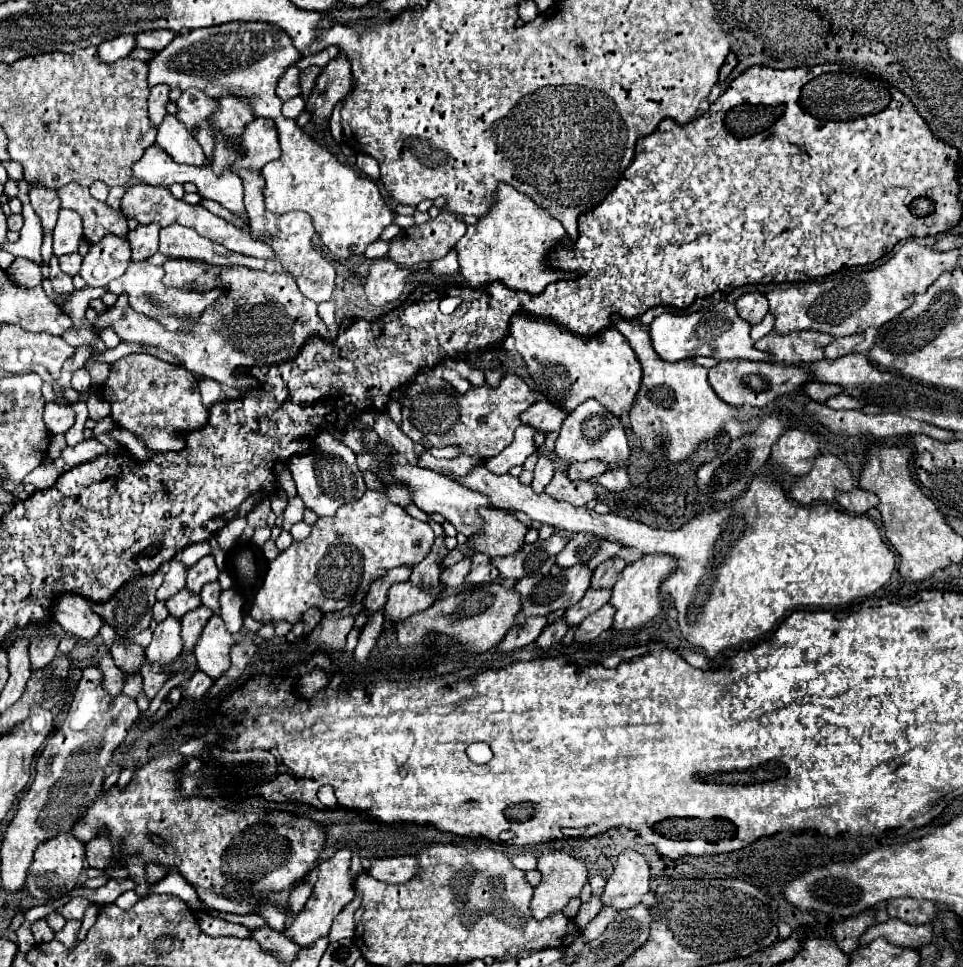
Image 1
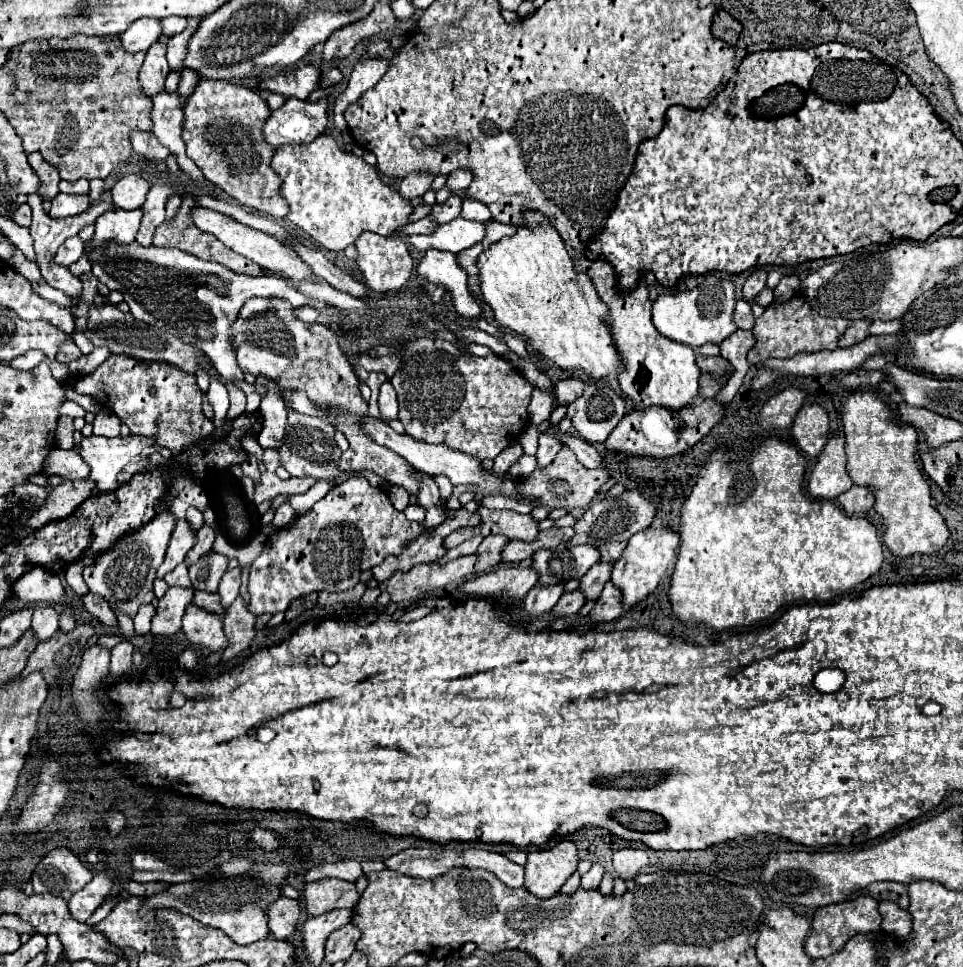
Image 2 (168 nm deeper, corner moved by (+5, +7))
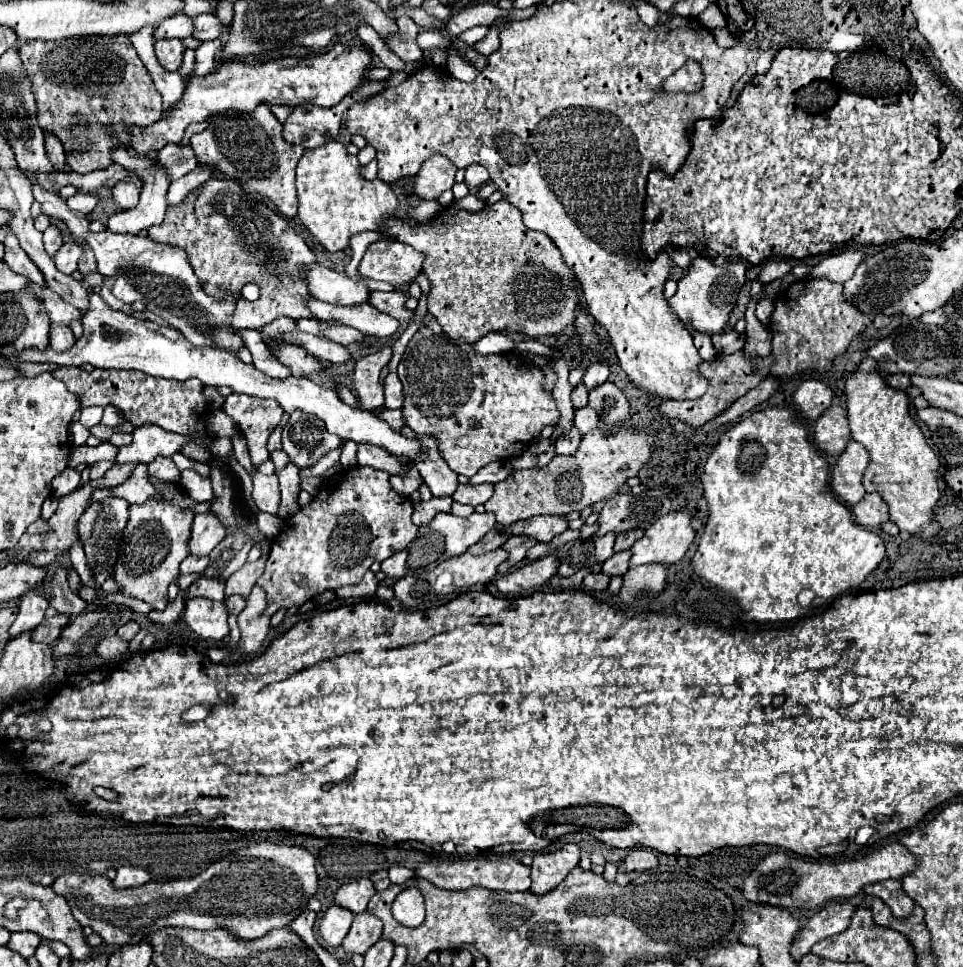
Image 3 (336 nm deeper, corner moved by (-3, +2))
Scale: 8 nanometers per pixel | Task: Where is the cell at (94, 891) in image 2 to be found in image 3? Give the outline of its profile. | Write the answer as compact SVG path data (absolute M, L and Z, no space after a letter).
M120 867L118 869L118 875L114 879L114 885L124 889L124 887L138 887L138 885L144 885L148 883L152 877L140 869L140 867Z

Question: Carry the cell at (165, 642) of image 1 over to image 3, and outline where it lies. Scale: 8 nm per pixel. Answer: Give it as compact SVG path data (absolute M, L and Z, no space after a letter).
M202 577L198 579L196 583L192 583L188 587L188 593L186 593L186 599L188 597L208 597L208 599L218 599L218 601L224 601L224 585L226 581L224 579L214 579L214 577Z

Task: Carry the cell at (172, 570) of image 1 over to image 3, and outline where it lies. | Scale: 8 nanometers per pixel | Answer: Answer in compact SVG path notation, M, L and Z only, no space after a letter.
M208 511L200 513L194 517L194 527L192 527L192 541L190 541L190 555L204 557L208 555L224 537L226 537L224 525L218 521L218 517Z

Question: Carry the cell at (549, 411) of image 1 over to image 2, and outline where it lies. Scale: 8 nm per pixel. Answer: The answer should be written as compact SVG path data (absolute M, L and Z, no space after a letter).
M566 378L552 386L552 398L554 406L568 406L572 404L584 390L584 382L578 378Z

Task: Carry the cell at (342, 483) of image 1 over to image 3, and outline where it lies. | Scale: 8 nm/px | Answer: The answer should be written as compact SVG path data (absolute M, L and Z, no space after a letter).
M300 409L290 415L282 431L282 451L300 469L316 465L320 457L336 449L340 443L340 437L330 435L324 429L324 421L318 417L308 417L308 413Z

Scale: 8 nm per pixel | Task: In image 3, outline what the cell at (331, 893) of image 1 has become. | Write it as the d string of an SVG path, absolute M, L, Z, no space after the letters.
M356 879L350 881L348 885L342 885L334 897L334 901L340 907L350 909L352 913L362 913L368 907L368 901L372 899L372 895L376 893L374 883L370 879Z

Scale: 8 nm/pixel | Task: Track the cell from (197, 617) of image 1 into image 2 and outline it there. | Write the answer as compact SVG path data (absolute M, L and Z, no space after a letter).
M196 592L192 604L210 610L210 612L224 612L222 604L220 604L220 596L218 594L210 594L210 592Z

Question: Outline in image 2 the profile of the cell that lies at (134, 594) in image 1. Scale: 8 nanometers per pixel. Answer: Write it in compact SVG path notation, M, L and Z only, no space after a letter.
M162 506L158 508L156 518L144 524L144 528L134 530L124 538L120 538L116 546L112 546L106 554L98 556L94 564L88 564L84 568L84 582L88 584L90 592L102 596L112 610L120 610L128 616L134 616L140 606L150 604L154 600L152 582L156 578L158 566L164 562L164 554L174 524L176 524L176 516Z

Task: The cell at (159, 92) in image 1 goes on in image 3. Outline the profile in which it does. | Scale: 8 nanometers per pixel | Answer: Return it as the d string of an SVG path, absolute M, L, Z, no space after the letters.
M172 39L172 41L156 41L154 43L156 49L156 57L160 61L160 65L166 71L176 71L182 65L182 53L184 53L184 45L182 39Z

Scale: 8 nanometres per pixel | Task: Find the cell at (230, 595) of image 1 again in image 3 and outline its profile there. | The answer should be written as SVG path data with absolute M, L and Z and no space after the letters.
M260 557L258 561L246 563L234 575L230 575L228 581L226 581L226 597L236 595L236 593L242 595L242 597L248 597L248 593L256 585L258 577L264 573L264 565L266 565L266 557Z

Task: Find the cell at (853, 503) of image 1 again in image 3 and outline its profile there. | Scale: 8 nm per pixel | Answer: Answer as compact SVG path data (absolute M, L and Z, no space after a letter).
M866 493L864 499L852 507L852 513L858 525L868 529L878 529L882 523L888 521L888 505L876 493Z

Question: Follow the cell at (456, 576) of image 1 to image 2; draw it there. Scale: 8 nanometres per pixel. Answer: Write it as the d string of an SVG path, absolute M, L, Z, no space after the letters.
M476 536L476 538L470 538L468 542L462 542L452 554L454 554L454 558L460 558L460 556L470 556L470 554L476 554L476 548L480 546L480 542L482 542L482 538L480 536Z

